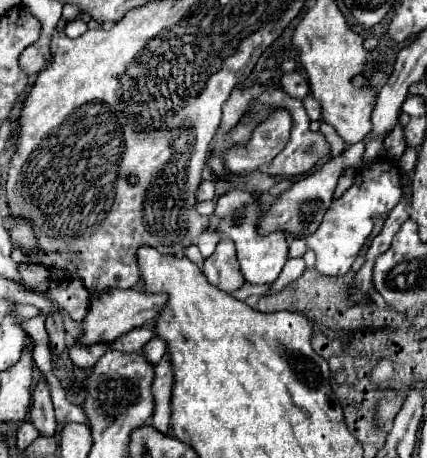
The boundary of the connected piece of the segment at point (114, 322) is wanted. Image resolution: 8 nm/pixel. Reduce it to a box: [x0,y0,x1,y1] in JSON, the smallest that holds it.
[76,289,166,347]

